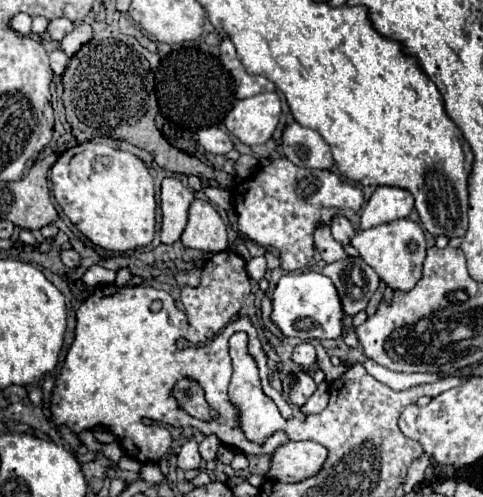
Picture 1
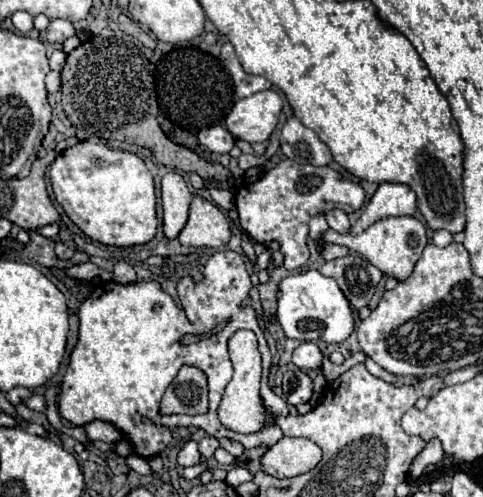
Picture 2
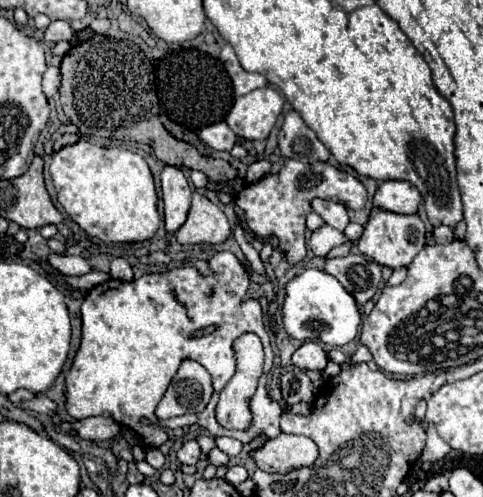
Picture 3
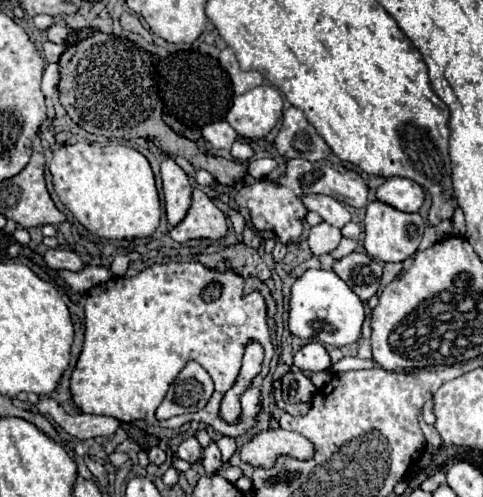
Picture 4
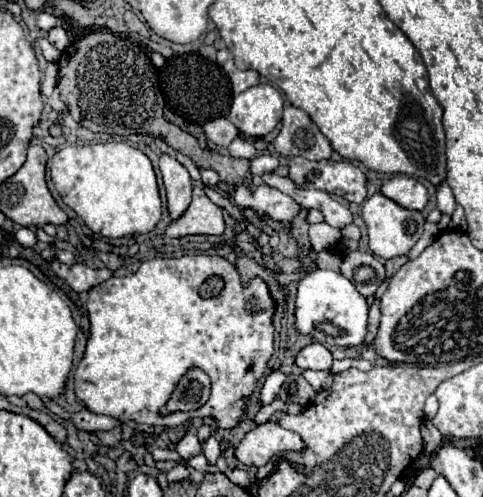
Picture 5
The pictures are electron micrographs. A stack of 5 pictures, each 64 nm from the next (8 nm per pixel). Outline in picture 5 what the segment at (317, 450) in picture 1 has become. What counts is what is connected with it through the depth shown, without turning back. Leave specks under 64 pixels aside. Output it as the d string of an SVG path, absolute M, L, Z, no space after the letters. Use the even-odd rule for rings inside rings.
M264 422L246 432L234 450L238 462L246 466L264 466L272 456L288 450L302 450L304 442L296 432L290 432L274 422Z

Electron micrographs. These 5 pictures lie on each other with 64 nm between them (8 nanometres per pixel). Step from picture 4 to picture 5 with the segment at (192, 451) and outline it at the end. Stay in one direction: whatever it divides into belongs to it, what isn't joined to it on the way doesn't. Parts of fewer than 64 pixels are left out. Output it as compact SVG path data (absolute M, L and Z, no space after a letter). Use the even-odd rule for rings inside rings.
M186 432L174 446L174 450L184 456L184 458L192 458L192 456L198 456L202 452L202 444L196 436L196 432Z

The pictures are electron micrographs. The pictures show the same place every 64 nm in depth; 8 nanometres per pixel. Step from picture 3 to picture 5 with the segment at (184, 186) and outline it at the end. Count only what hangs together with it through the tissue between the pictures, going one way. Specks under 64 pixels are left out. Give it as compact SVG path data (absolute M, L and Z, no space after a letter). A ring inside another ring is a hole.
M168 154L160 156L160 172L166 186L166 198L168 198L168 212L170 218L176 220L184 214L184 210L190 204L192 198L192 178L188 170Z

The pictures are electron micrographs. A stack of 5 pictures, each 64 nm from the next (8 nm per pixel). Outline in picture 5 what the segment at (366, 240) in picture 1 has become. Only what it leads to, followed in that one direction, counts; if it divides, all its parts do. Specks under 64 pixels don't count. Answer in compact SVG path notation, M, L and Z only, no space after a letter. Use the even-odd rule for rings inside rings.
M382 192L372 194L370 198L364 200L362 206L362 218L368 226L368 238L370 238L370 250L378 256L378 258L394 258L394 256L402 256L408 254L410 248L418 242L418 238L422 236L422 226L424 226L424 216L418 210L408 210L398 206L394 200L386 198ZM320 222L320 224L310 224L310 244L316 252L322 252L326 248L332 248L336 246L336 242L340 240L338 236L338 230L332 228L330 224L326 222Z

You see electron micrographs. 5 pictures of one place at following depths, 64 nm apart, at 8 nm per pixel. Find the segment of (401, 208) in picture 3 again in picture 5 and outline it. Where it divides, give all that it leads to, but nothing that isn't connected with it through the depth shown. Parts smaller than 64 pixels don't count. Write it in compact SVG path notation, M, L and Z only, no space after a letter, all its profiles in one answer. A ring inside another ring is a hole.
M392 176L380 192L410 210L424 210L424 206L428 204L426 186L410 176Z

